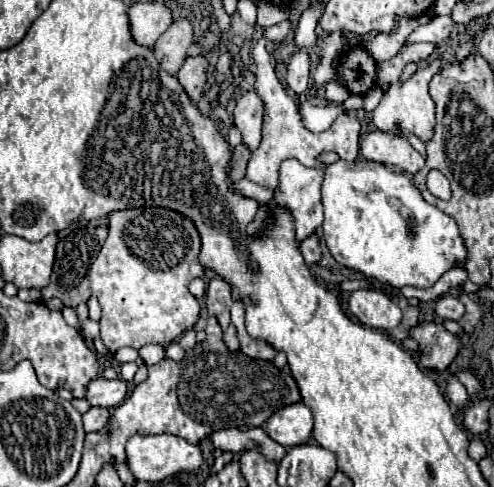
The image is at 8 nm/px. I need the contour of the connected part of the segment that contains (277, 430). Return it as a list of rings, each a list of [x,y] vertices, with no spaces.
[[[299,401],[275,411],[265,423],[267,435],[283,447],[295,447],[305,443],[313,431],[313,415]]]

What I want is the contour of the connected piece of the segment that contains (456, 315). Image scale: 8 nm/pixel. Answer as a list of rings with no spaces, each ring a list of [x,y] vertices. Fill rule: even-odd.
[[[443,295],[437,299],[437,307],[435,307],[437,315],[441,319],[451,319],[451,321],[459,321],[465,315],[465,305],[455,297],[455,295]]]

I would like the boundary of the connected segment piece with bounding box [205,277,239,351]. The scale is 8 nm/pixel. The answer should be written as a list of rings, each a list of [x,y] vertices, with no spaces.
[[[211,279],[209,287],[207,287],[207,299],[205,299],[205,307],[209,311],[209,315],[215,315],[219,319],[219,325],[223,329],[223,341],[231,351],[239,349],[239,341],[237,341],[237,333],[235,327],[229,319],[229,309],[233,305],[233,295],[231,295],[231,287],[223,281],[223,279]]]

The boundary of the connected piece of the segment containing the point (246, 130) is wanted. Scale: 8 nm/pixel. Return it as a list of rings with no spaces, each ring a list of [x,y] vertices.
[[[247,91],[235,105],[233,123],[243,135],[243,143],[255,151],[261,141],[261,121],[263,121],[263,101],[255,91]]]

